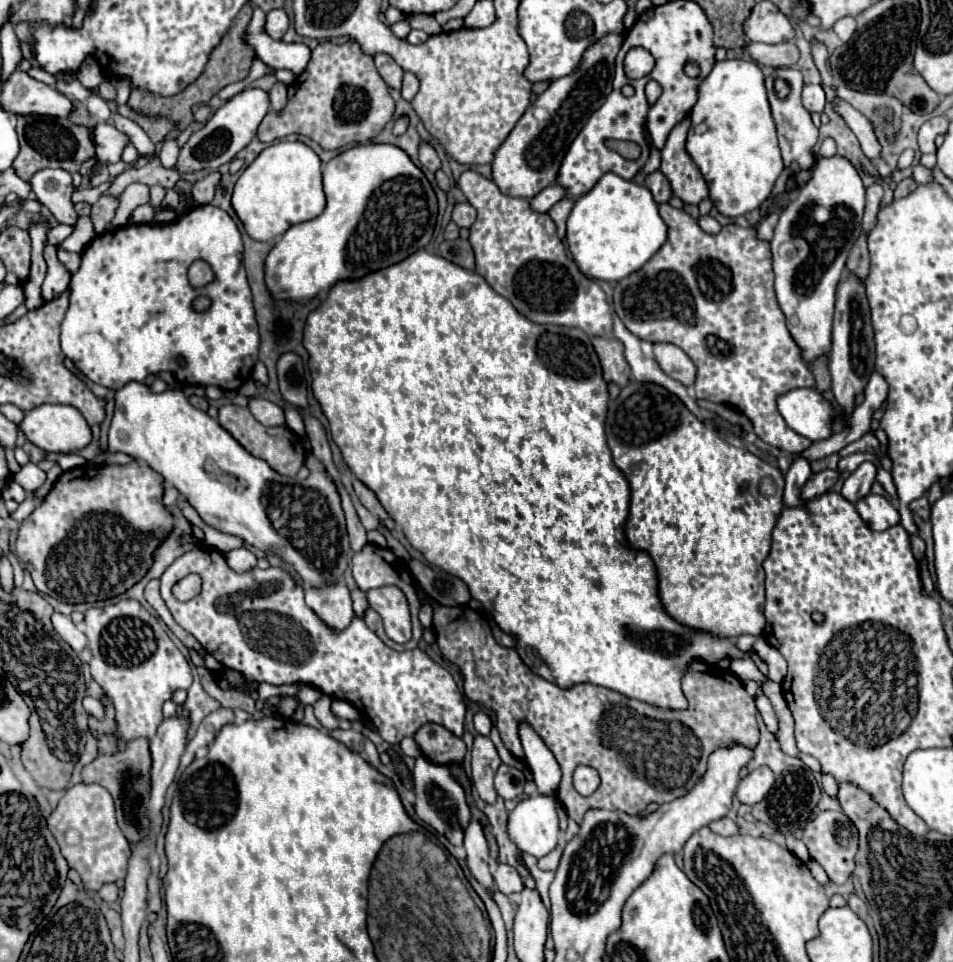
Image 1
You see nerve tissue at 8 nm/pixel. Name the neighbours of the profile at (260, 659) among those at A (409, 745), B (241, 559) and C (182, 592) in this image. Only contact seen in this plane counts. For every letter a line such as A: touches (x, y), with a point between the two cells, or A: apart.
A: touches (405, 736)
B: touches (234, 570)
C: touches (181, 579)

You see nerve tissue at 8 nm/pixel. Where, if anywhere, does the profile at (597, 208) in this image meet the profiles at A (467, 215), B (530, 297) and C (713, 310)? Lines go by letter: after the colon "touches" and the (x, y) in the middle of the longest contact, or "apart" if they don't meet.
A: apart
B: touches (577, 264)
C: touches (654, 254)

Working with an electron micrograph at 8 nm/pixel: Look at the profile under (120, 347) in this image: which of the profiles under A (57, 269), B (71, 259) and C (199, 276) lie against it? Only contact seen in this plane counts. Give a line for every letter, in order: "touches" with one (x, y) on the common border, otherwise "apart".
A: touches (70, 281)
B: touches (79, 265)
C: touches (207, 283)

